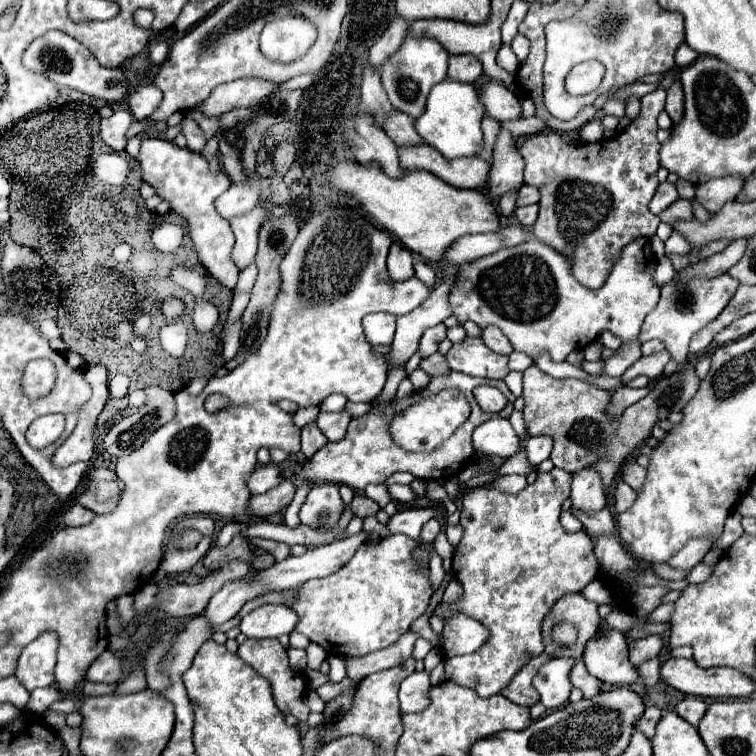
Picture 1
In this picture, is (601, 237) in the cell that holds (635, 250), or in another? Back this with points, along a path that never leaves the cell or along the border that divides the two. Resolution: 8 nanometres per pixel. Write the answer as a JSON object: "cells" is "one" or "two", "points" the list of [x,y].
{"cells":"two","points":[[605,281],[612,270],[617,254],[620,254],[621,248],[624,248],[630,241],[638,237],[649,238]]}

